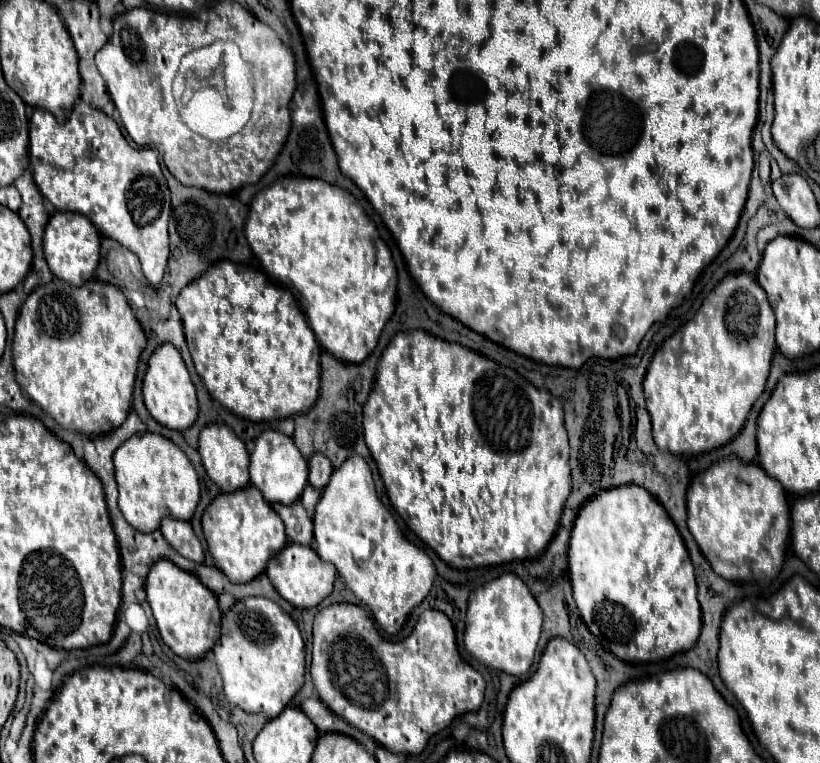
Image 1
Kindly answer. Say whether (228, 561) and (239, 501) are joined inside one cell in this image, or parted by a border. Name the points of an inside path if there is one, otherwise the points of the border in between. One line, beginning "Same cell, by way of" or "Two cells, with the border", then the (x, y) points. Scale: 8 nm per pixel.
Same cell, by way of (222, 557), (242, 556), (248, 520)

